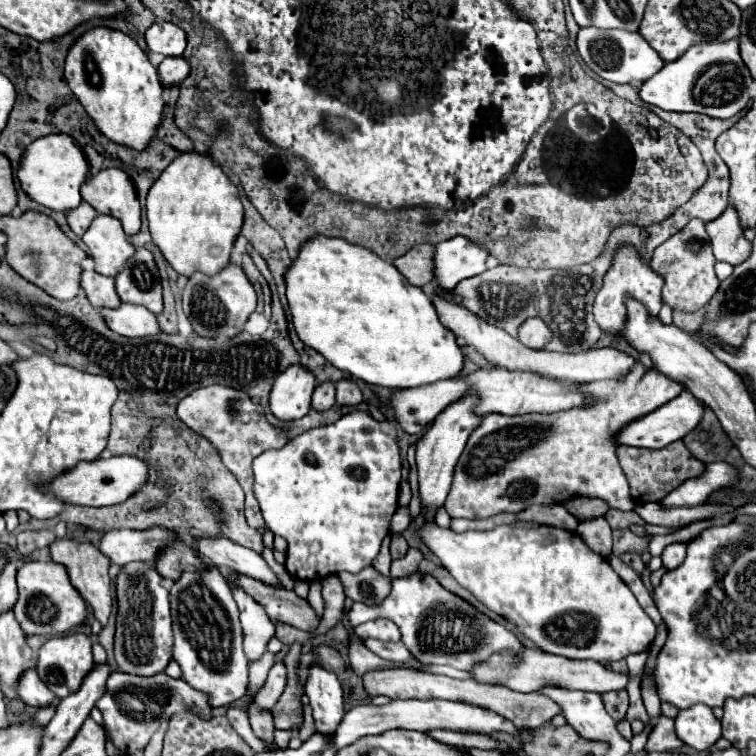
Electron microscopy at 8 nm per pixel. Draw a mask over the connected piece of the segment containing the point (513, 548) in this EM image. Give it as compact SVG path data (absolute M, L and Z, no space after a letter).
M424 523L420 535L464 589L468 589L490 611L518 627L526 639L550 655L566 659L594 659L602 665L610 665L632 653L646 651L656 637L654 621L638 605L628 585L616 575L608 559L594 553L576 533L548 525L532 529L500 525L490 531L454 533L452 529L442 529L436 523Z

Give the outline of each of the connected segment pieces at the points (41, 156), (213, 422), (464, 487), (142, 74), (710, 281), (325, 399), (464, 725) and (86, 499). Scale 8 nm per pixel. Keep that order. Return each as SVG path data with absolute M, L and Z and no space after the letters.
M48 135L48 137L40 137L34 143L30 143L20 159L20 167L16 171L16 177L20 181L20 187L24 189L24 193L52 209L52 211L70 211L76 205L80 205L82 197L80 197L80 185L90 177L90 165L82 153L82 149L78 147L78 143L70 137L70 135Z
M224 385L200 387L192 395L184 397L178 405L178 415L192 431L200 433L202 437L208 437L214 443L214 447L220 451L224 465L234 473L234 477L238 479L238 483L242 485L242 489L246 493L244 515L246 515L248 525L254 529L262 529L264 519L260 515L260 507L256 503L256 497L252 495L252 461L268 449L284 447L286 433L280 429L274 429L266 421L262 407L258 403L254 403L252 399L248 399L248 395L244 395L238 389L224 387Z
M636 363L622 381L584 383L584 391L596 399L592 407L552 415L486 415L470 433L444 509L450 517L488 519L498 513L518 513L534 503L560 505L576 495L588 495L604 499L614 509L632 511L634 499L616 463L614 433L684 389L684 383L666 377L656 367L646 369Z
M106 27L82 35L68 51L66 81L104 137L138 153L150 145L162 123L164 87L156 67L132 37Z
M692 219L688 227L684 227L682 231L672 235L672 239L662 243L650 259L650 269L664 277L662 303L670 305L672 309L688 313L702 309L708 303L708 299L712 299L720 283L714 273L714 263L716 259L712 255L712 245L708 243L708 233L704 229L704 223L700 223L700 219Z
M330 381L320 383L320 385L314 389L314 395L312 395L312 409L316 409L316 411L328 411L328 409L335 404L336 389L334 383L330 383Z
M392 699L388 705L376 707L372 703L364 703L358 705L354 709L350 709L332 743L336 743L338 749L358 741L364 735L380 735L384 731L390 729L414 729L414 731L428 731L428 729L448 729L448 731L470 731L470 733L492 733L492 731L508 731L508 733L516 733L516 727L512 723L508 723L508 719L476 707L476 705L468 705L468 703L456 703L456 701L446 701L446 699Z
M112 455L100 457L96 463L78 463L72 471L56 477L48 491L54 491L56 497L64 499L72 505L88 505L88 507L104 507L118 505L138 493L148 481L148 463L136 455Z

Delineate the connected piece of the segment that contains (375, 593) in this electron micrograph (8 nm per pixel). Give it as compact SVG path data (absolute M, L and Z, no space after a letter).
M366 567L356 575L348 575L342 571L338 577L344 585L346 597L366 605L380 605L392 589L392 579L380 575L374 567Z

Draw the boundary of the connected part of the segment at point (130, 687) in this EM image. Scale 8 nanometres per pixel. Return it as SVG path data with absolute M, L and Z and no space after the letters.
M175 660L169 662L165 673L148 679L140 679L136 675L128 675L120 671L110 673L106 681L106 693L96 701L96 707L104 717L104 725L110 731L112 743L122 751L122 755L130 755L138 749L144 749L150 737L154 735L154 731L158 729L160 719L164 717L172 717L174 713L180 711L190 711L194 715L200 715L202 719L212 717L210 715L212 707L208 705L208 699L204 699L200 691L198 693L192 691L192 687L188 687L184 679L178 678L181 678L181 669Z

